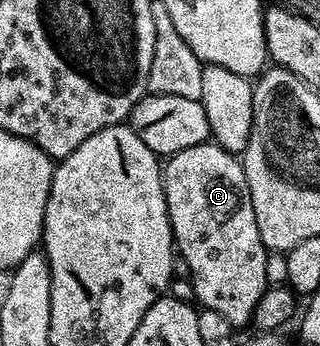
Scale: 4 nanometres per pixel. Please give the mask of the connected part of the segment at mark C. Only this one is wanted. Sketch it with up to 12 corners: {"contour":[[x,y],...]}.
{"contour":[[209,140],[162,177],[203,309],[247,327],[269,287],[243,161]]}

